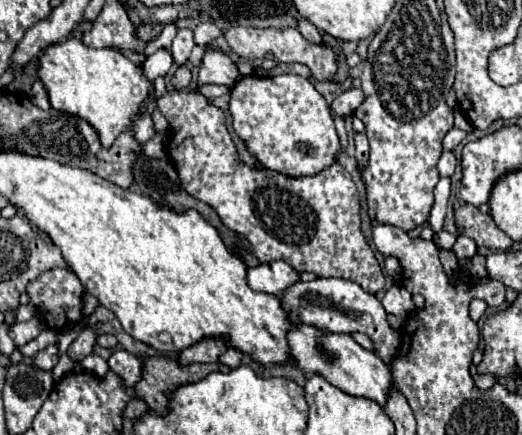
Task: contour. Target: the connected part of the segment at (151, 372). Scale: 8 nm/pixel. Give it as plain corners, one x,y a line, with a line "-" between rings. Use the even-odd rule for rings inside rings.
146,358
144,376
140,384
134,386
134,390
150,406
150,410
164,416
168,414
170,408
170,394
176,392
180,386
194,384
212,372
228,372
228,370
230,368
220,362
180,366
176,358

